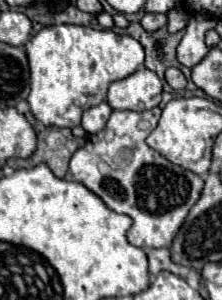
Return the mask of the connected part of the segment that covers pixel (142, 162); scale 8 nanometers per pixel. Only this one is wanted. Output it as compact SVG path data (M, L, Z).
M159 108L145 112L113 110L105 128L97 134L91 134L87 144L73 154L69 172L65 176L67 180L83 182L111 210L133 218L127 240L143 250L169 246L203 190L201 176L171 164L145 144L145 138L155 130L159 116Z

